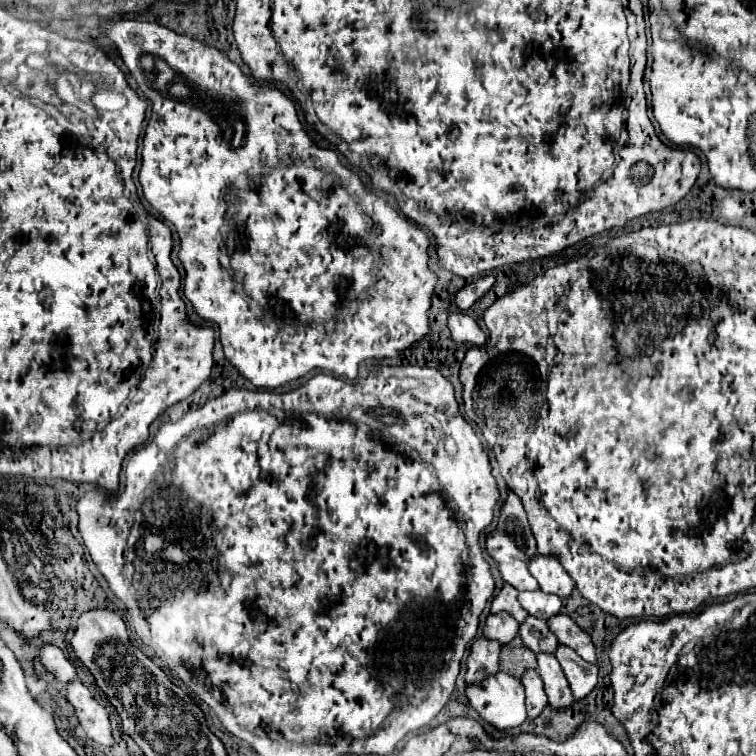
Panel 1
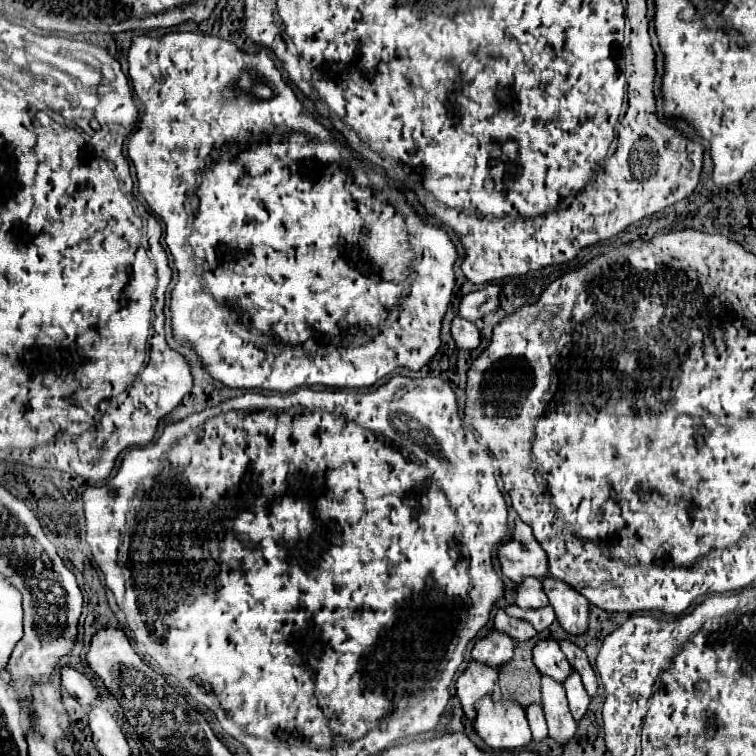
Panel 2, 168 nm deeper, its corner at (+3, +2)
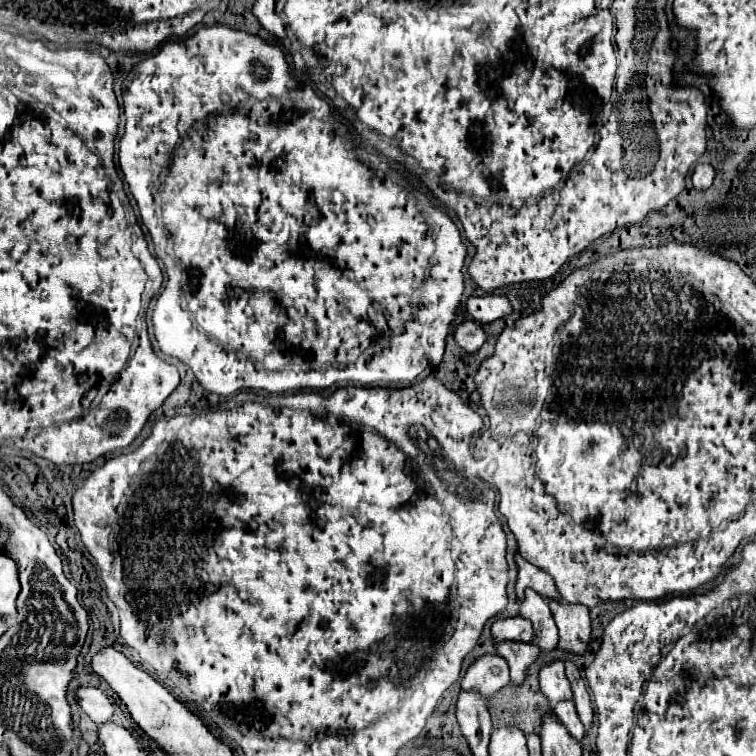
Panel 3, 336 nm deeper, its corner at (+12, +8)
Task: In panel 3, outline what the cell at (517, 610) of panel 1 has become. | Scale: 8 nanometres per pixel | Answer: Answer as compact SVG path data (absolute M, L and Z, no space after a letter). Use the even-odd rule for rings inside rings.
M506 641L504 645L496 645L496 653L506 659L510 667L510 679L512 685L520 687L526 681L528 669L538 659L540 651L534 645L512 645L512 641Z

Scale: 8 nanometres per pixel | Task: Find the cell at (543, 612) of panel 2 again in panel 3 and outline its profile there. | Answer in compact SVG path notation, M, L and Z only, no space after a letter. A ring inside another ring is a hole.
M510 617L510 619L498 619L492 623L492 643L502 641L518 641L518 643L530 643L532 639L532 625L524 621L522 617Z

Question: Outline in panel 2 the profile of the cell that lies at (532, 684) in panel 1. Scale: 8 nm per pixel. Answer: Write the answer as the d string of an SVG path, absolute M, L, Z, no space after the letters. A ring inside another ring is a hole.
M531 703L527 707L527 719L529 719L533 739L541 741L547 735L547 723L545 723L545 715L543 715L543 709L539 703Z

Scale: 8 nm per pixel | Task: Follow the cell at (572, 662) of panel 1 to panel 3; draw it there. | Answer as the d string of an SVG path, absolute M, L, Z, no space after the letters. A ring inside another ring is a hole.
M564 701L560 705L554 707L554 715L556 719L568 729L568 733L580 741L584 737L584 727L580 725L580 719L576 717L576 709L574 709L574 703L572 701Z

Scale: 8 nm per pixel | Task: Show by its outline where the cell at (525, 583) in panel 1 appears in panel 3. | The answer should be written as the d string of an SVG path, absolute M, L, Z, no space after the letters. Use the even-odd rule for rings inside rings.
M532 589L528 591L526 601L520 605L520 615L534 627L532 645L540 647L542 651L552 651L558 645L558 629L552 619L552 611L542 597L532 593Z

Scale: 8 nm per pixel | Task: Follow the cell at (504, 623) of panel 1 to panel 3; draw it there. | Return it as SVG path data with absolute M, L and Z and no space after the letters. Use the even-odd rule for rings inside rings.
M484 655L468 667L462 679L462 689L480 693L488 703L508 683L508 663L498 655Z

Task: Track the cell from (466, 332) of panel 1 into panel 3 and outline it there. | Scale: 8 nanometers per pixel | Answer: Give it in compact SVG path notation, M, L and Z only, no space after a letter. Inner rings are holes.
M466 321L462 325L456 325L454 331L454 339L458 341L458 345L468 351L468 353L476 353L484 343L486 343L486 333L478 323Z

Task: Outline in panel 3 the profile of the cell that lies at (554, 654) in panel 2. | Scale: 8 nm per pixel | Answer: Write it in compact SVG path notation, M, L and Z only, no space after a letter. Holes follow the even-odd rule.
M556 661L556 663L552 663L540 671L540 687L542 687L542 693L552 703L572 699L570 681L564 675L564 663L562 661Z

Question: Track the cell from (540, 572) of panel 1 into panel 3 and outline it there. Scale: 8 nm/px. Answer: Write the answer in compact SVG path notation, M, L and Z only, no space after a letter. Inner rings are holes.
M550 601L550 609L554 613L554 621L560 631L558 647L574 655L586 653L592 641L592 625L590 625L588 609L572 603L552 605L552 601Z

